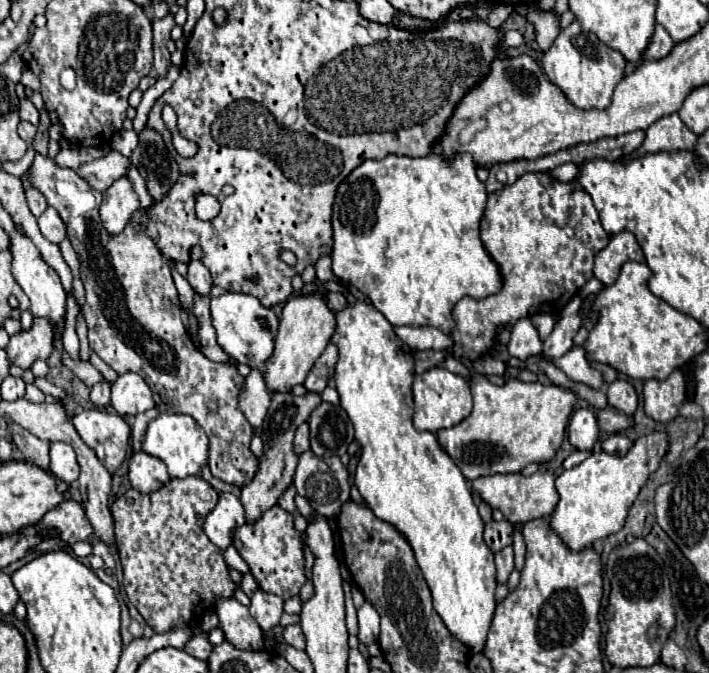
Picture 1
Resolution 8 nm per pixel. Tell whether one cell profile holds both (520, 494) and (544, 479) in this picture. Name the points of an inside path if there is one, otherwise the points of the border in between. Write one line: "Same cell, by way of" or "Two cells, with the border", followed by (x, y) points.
Same cell, by way of (530, 484)

